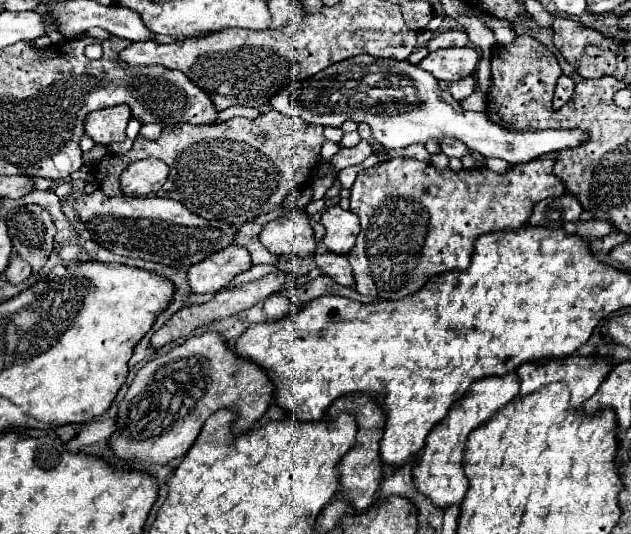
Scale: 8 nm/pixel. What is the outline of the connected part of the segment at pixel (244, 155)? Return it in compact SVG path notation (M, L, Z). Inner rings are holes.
M274 109L260 113L256 119L232 117L228 121L214 125L190 125L190 123L170 125L162 129L162 135L156 141L146 141L138 137L134 141L134 147L126 155L120 157L106 155L100 163L96 163L94 173L100 189L107 197L120 196L122 195L120 175L130 163L147 157L162 159L170 167L170 179L158 192L150 196L180 201L184 207L188 207L192 213L204 219L220 219L240 227L242 223L256 219L262 213L270 213L272 209L278 209L290 191L294 191L300 185L306 185L312 179L314 169L320 161L320 147L326 141L322 131L324 131L322 125L310 125L298 117L288 117ZM260 133L268 133L268 139L260 141L258 139Z

